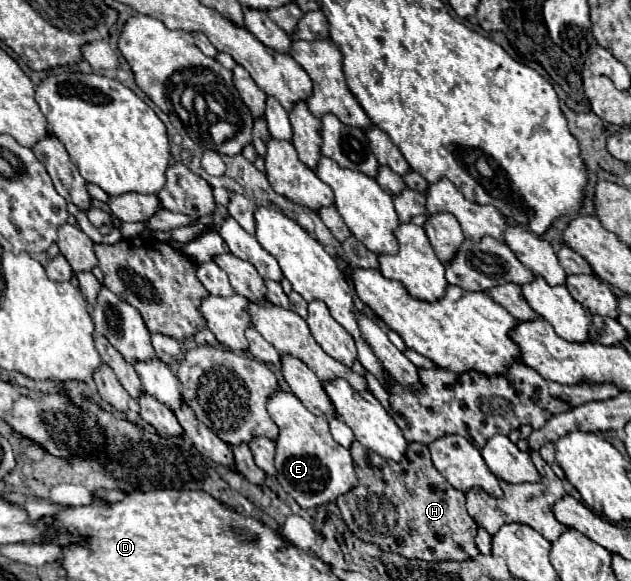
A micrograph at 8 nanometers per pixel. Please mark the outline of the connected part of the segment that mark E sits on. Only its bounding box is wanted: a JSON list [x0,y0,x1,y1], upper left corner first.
[268,390,358,510]

